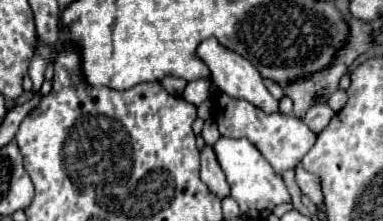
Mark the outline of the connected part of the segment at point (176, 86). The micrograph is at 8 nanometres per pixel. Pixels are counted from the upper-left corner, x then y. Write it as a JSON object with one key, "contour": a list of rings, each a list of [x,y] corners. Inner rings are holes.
{"contour":[[[169,76],[163,78],[161,84],[165,86],[165,90],[167,90],[169,94],[177,94],[177,96],[179,96],[179,94],[185,90],[185,86],[187,86],[187,82],[185,82],[183,78],[173,78],[173,76],[171,76],[171,78],[169,78]]]}

